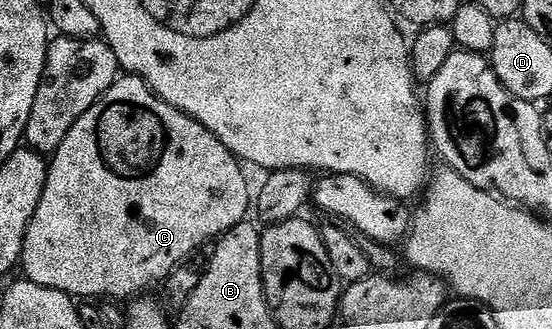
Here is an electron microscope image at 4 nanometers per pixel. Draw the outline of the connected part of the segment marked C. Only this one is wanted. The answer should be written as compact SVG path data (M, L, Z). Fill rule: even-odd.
M119 77L72 125L68 137L60 141L48 163L48 181L44 185L44 193L40 197L40 205L36 205L36 213L28 225L28 233L24 237L21 270L29 282L44 285L48 289L62 291L78 301L130 301L135 297L147 294L149 287L165 284L166 278L187 259L191 258L207 243L213 244L225 235L237 223L243 222L252 211L252 187L246 180L243 164L229 149L204 125L200 125L191 115L186 115L170 103L166 103L149 87L143 79L137 77Z

